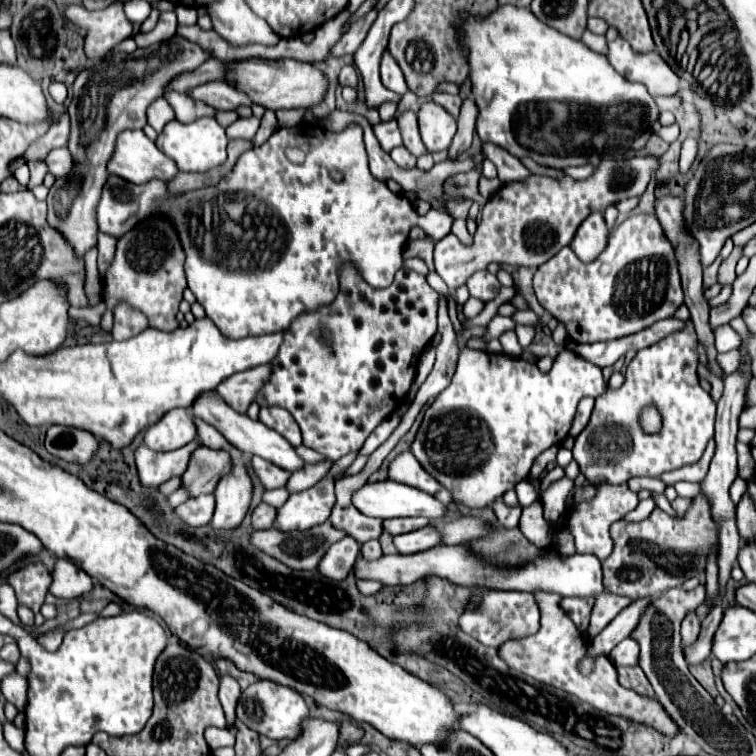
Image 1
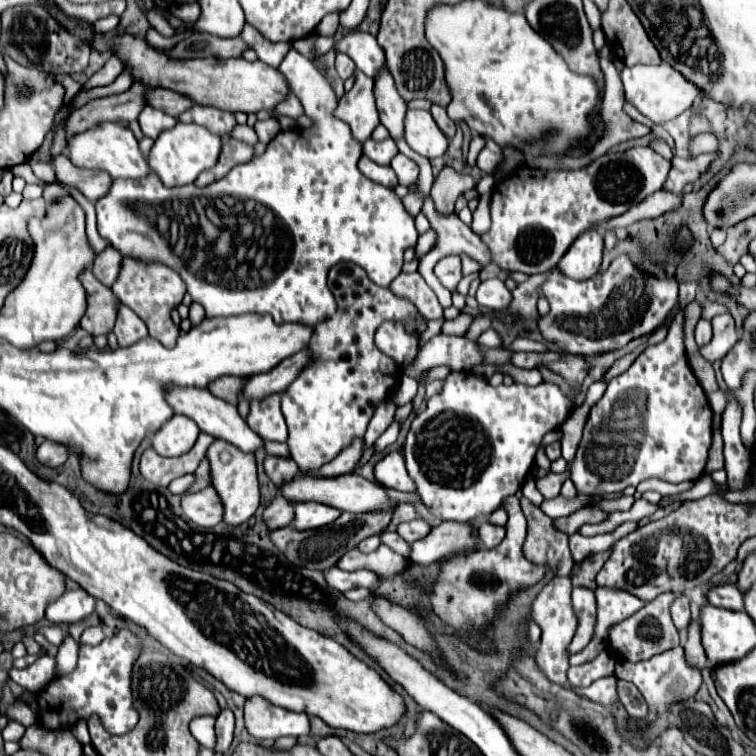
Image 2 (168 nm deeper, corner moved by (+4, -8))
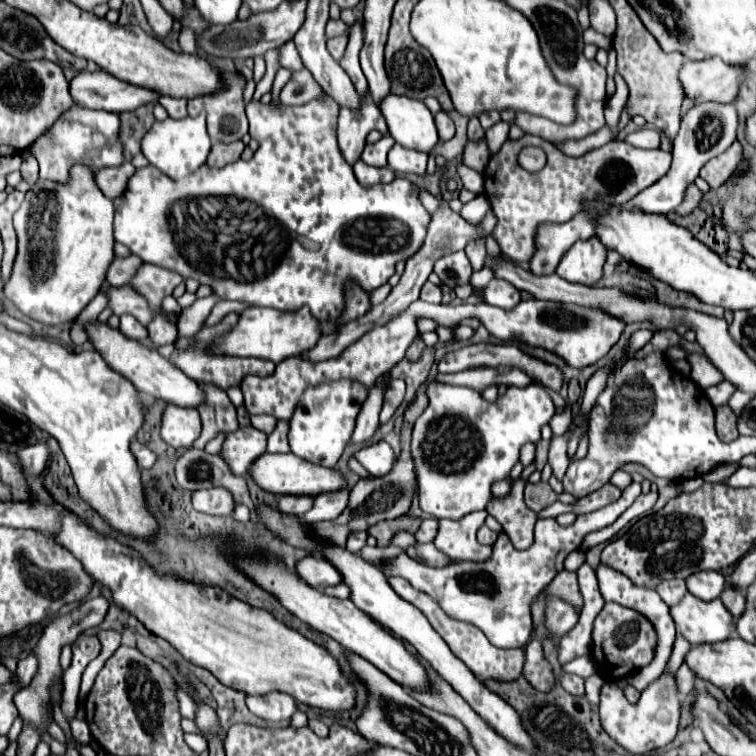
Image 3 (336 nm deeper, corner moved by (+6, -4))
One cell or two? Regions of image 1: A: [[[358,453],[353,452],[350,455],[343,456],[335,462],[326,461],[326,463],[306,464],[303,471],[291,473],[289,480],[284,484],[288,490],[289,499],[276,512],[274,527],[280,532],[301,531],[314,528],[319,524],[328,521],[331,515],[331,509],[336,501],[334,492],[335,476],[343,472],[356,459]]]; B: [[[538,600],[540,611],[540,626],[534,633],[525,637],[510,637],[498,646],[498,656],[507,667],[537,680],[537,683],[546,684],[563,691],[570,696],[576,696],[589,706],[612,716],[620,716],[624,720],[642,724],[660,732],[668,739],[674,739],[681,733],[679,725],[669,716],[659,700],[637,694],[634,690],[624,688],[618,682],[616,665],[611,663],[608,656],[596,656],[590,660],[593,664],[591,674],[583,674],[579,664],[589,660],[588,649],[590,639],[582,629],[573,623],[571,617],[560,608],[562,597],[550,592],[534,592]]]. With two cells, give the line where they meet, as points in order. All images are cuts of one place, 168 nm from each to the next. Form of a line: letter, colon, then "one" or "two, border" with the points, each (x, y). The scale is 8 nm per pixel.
A: two, border (332, 462), (326, 473), (311, 487), (290, 494)
B: one

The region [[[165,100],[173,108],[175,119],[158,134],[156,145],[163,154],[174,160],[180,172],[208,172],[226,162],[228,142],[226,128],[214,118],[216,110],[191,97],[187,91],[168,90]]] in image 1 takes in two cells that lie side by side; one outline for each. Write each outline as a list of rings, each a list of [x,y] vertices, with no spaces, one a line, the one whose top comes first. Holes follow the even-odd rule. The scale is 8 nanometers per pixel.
[[[168,90],[164,92],[164,97],[173,108],[175,119],[181,123],[192,122],[205,116],[214,117],[216,113],[212,106],[195,100],[187,91]]]
[[[212,116],[181,123],[174,119],[158,134],[156,145],[163,154],[174,160],[180,172],[208,172],[226,162],[228,142],[226,128]]]

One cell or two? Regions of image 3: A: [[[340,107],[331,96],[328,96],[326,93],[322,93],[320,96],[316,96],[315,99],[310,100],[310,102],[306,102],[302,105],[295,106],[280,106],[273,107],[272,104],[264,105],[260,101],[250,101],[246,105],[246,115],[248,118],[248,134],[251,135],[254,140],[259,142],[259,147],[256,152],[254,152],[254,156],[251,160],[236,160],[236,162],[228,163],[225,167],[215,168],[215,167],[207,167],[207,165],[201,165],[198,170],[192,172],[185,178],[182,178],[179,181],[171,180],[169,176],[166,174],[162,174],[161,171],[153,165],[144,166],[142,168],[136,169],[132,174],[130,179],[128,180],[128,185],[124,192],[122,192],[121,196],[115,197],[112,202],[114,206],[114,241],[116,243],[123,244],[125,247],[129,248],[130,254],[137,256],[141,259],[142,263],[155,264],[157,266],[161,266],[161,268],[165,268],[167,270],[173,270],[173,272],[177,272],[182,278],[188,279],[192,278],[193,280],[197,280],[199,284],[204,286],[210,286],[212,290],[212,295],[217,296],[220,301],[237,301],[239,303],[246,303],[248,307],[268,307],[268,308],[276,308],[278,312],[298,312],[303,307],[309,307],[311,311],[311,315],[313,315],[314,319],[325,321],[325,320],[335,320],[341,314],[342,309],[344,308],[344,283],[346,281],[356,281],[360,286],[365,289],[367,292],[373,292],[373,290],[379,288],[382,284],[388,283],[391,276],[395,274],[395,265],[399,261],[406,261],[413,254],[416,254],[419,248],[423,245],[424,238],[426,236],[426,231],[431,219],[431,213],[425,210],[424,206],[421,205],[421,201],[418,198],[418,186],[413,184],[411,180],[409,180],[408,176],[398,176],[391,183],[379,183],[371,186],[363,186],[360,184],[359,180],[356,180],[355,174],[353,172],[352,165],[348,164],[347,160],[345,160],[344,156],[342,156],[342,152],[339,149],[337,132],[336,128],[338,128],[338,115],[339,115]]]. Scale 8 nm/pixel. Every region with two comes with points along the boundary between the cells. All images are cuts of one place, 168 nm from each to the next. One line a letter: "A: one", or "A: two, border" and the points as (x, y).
A: one

